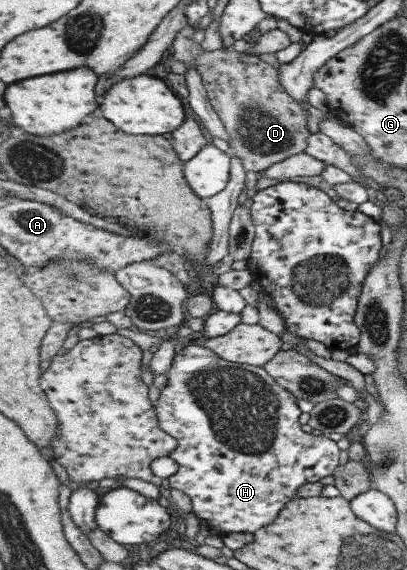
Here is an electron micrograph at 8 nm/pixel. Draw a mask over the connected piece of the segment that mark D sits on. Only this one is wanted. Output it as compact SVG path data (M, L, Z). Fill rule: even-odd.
M186 25L176 41L172 58L182 61L194 71L202 74L202 84L206 86L214 110L230 132L228 145L237 157L244 160L247 171L264 171L271 165L299 155L308 147L308 117L302 105L286 92L280 81L280 70L265 63L258 56L238 50L202 50L193 39L194 28Z

